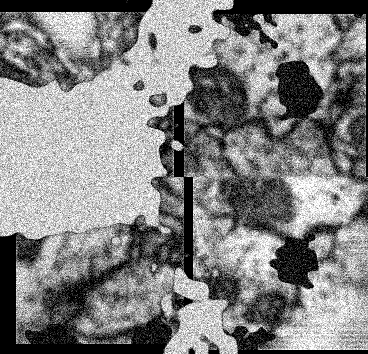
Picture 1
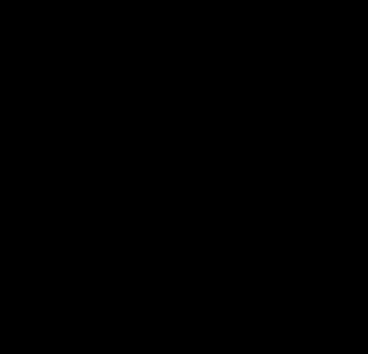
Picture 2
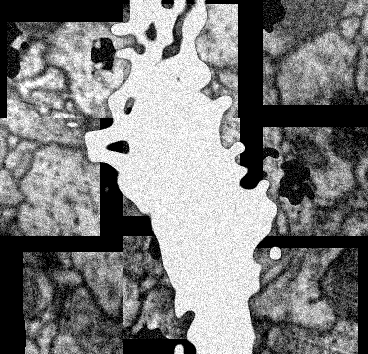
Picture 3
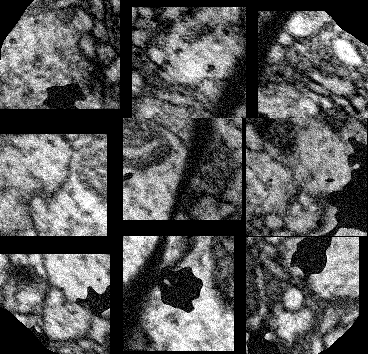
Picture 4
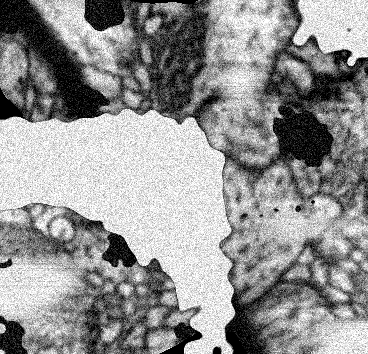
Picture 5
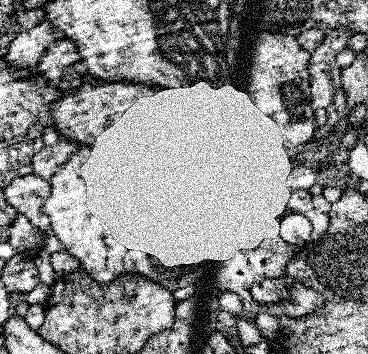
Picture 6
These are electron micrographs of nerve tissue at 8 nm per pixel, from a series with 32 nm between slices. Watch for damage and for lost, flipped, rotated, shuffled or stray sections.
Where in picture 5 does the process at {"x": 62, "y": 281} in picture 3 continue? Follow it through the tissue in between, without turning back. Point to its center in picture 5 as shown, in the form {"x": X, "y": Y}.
{"x": 298, "y": 274}

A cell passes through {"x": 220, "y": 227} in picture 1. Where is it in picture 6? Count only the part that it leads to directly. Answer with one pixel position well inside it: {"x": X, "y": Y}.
{"x": 310, "y": 40}

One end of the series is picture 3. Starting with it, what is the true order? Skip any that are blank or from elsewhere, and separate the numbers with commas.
3, 1, 4, 5, 6

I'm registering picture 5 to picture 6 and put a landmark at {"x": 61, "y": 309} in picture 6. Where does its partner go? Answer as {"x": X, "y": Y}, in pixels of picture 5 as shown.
{"x": 311, "y": 309}

